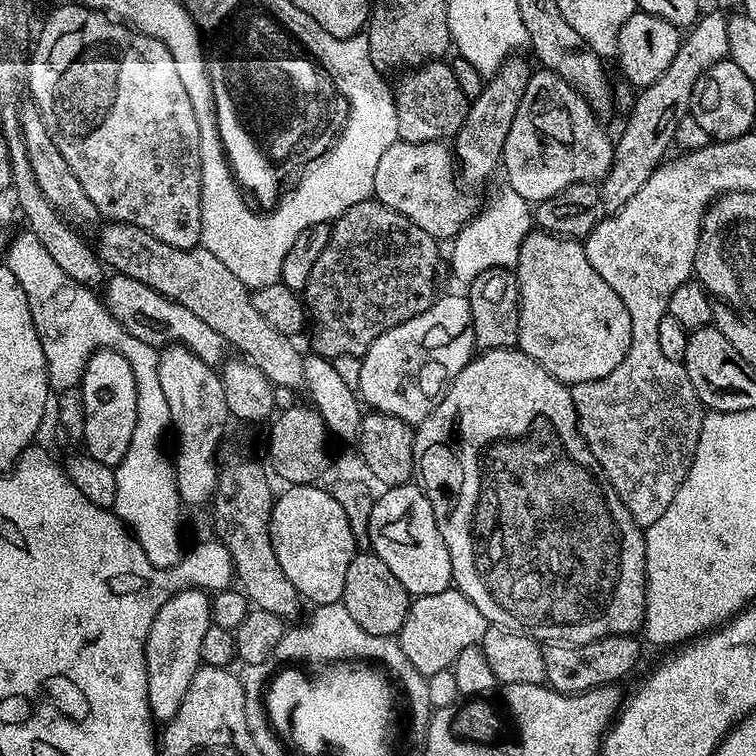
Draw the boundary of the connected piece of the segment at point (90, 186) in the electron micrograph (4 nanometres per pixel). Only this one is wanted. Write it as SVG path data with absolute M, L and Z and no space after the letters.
M83 2L64 4L56 8L48 16L44 29L39 29L30 52L28 62L27 91L37 108L50 118L54 129L52 137L62 150L62 158L70 162L70 170L82 182L82 190L86 190L86 198L94 202L97 213L108 222L118 224L133 224L146 234L154 234L166 246L179 248L195 248L200 244L202 234L202 186L200 185L200 155L198 154L198 118L194 118L194 105L190 102L190 94L186 86L182 86L182 78L178 74L178 66L174 66L174 58L170 50L160 40L153 36L145 36L143 32L113 18L95 8L88 8Z

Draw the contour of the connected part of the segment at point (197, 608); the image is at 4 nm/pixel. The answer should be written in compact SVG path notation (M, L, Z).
M196 586L183 588L168 599L158 610L148 631L144 657L148 679L148 710L153 721L167 722L178 714L186 690L196 671L201 668L202 637L212 624L212 601L209 593Z

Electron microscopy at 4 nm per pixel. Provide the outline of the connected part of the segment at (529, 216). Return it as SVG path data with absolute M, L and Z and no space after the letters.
M501 188L485 208L483 205L470 222L460 227L460 233L451 241L452 276L461 286L472 284L486 270L515 269L522 242L533 231L534 212L529 201L522 199L513 188Z

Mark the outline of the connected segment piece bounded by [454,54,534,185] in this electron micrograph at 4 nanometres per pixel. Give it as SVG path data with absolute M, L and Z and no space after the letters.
M516 54L509 58L483 85L481 93L470 100L465 121L454 137L454 159L459 179L465 185L482 183L495 168L497 171L501 167L510 122L514 122L514 114L518 114L518 102L522 102L522 94L534 71L533 65L528 65L522 57Z

